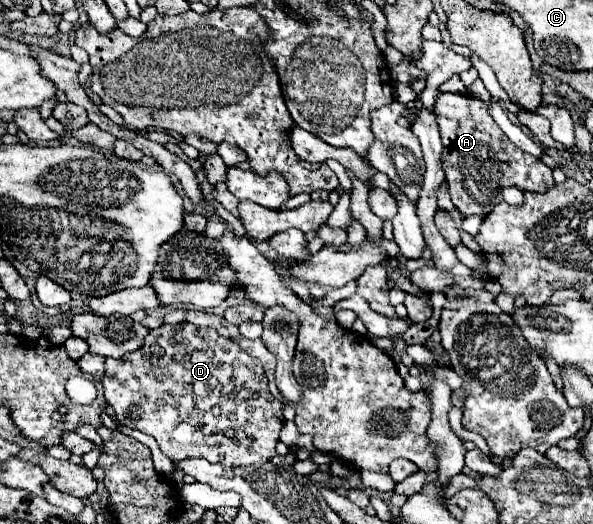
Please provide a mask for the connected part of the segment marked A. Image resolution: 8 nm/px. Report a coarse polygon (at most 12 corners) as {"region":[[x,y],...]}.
{"region":[[439,92],[455,208],[487,216],[503,186],[547,192],[551,168],[519,150],[487,104]]}

